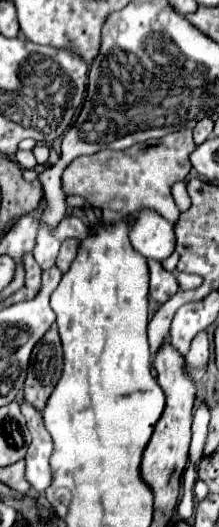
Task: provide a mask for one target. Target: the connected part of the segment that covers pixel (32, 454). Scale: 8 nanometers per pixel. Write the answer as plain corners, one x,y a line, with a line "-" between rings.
22,403
22,415
26,417
28,429
32,433
32,443
26,453
26,479
38,493
42,493
52,483
52,471
48,465
52,453
52,439
44,427
42,413
38,409
28,403

